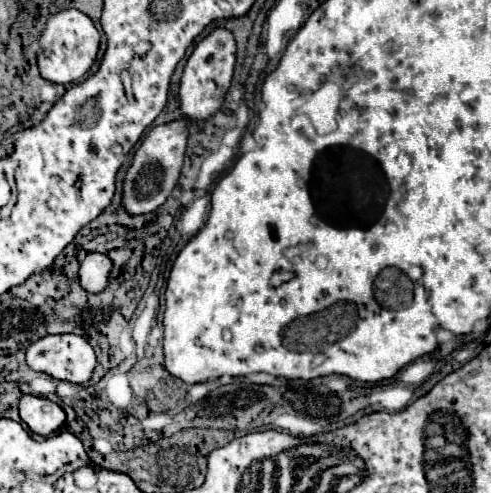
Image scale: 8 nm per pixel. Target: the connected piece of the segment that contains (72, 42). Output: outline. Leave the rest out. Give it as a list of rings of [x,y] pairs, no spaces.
[[[75,8],[59,10],[51,14],[45,22],[45,28],[39,36],[39,50],[37,50],[37,66],[39,74],[57,84],[71,84],[81,80],[87,70],[93,66],[99,50],[99,32],[93,26],[91,18]]]

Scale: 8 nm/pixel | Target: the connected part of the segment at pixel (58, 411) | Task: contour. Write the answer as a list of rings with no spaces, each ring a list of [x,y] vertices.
[[[25,394],[21,398],[19,414],[21,414],[21,420],[35,434],[41,434],[41,436],[49,436],[65,422],[65,412],[59,404],[33,394]]]

